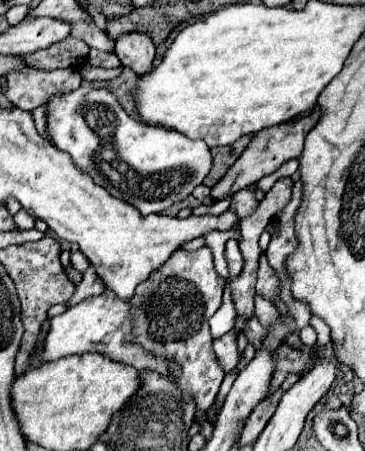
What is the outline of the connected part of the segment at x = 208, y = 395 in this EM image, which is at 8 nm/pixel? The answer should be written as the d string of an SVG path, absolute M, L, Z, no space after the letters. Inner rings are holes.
M207 245L197 251L175 251L147 281L139 283L129 301L105 289L101 295L87 297L53 317L43 359L55 361L67 355L95 351L133 365L139 371L157 373L167 373L171 363L177 363L181 369L175 371L175 379L183 401L195 401L197 413L205 413L213 405L225 377L209 333L209 319L221 305L223 287L225 281L217 275Z

